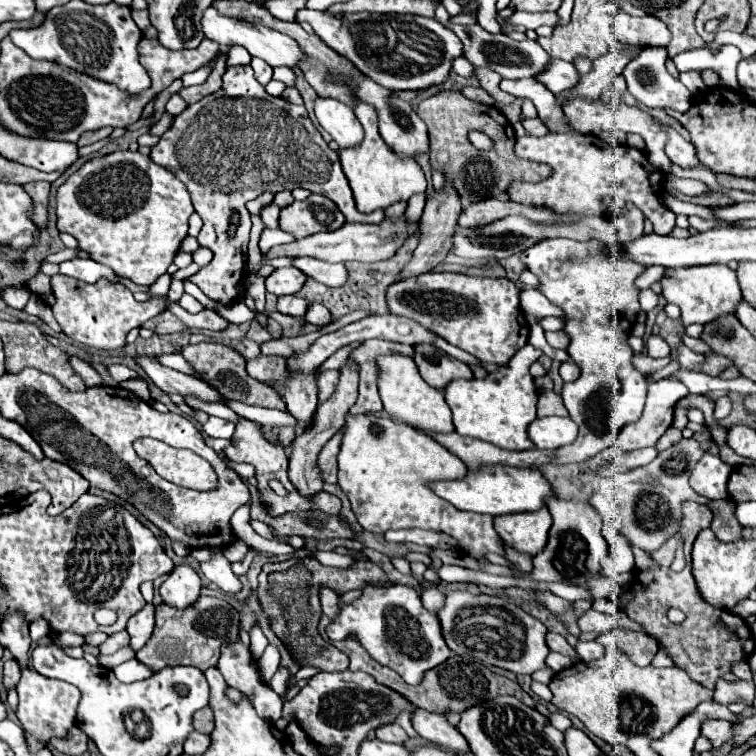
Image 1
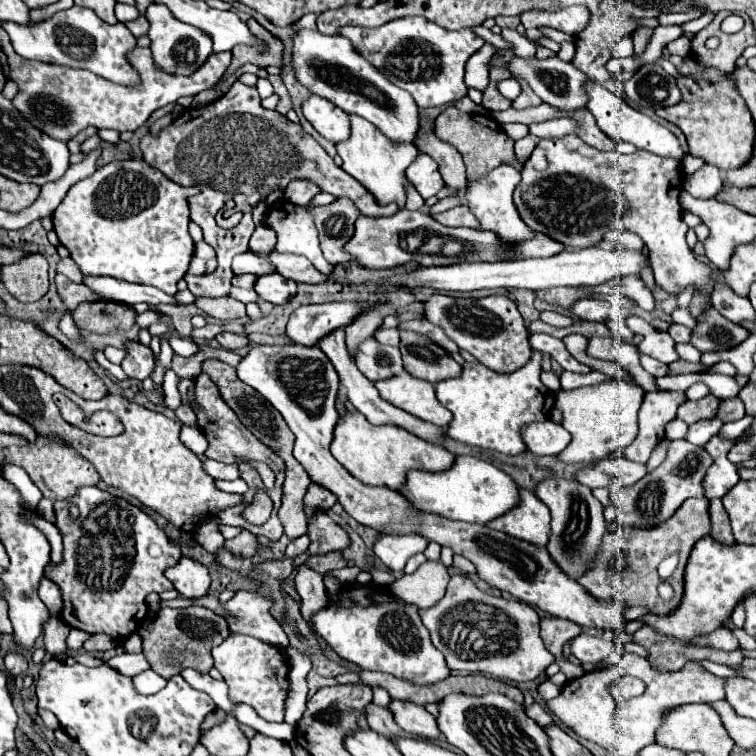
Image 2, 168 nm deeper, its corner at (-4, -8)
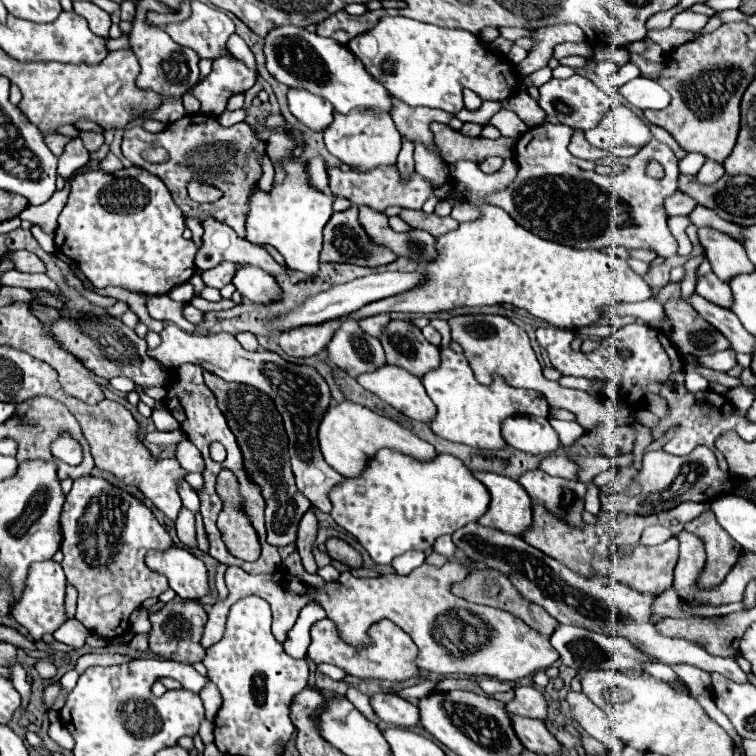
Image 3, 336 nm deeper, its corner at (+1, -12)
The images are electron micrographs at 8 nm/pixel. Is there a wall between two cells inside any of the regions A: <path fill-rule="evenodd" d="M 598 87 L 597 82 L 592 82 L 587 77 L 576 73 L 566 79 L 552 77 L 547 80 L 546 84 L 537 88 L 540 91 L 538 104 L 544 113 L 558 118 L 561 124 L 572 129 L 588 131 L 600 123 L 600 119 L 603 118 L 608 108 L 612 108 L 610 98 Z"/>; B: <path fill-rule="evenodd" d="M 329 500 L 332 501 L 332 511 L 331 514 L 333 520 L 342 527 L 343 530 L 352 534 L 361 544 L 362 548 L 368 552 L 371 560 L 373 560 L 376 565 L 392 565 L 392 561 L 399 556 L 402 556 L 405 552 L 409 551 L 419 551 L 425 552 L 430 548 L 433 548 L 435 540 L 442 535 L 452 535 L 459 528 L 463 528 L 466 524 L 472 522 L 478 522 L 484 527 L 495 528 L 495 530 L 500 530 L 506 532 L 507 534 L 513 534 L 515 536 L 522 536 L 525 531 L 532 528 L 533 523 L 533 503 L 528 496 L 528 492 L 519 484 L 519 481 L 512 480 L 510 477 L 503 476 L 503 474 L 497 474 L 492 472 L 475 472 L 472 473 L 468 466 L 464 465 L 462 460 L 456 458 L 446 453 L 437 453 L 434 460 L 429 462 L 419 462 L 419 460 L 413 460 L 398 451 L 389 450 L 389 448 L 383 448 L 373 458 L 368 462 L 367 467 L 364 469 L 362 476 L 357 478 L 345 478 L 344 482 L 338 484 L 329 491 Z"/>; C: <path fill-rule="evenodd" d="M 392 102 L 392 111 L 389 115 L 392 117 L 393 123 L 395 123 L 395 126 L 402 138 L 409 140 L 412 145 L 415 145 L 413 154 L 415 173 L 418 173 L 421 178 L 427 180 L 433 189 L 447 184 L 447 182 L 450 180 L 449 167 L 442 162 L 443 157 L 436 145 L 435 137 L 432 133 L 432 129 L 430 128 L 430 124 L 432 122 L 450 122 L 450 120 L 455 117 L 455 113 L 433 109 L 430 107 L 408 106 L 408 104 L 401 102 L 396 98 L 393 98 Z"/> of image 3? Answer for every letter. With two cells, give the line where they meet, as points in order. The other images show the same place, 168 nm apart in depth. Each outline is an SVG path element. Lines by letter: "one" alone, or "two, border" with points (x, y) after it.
A: one
B: two, border (475, 473), (474, 475), (483, 484), (490, 496), (489, 505), (478, 521)
C: two, border (415, 145), (423, 145), (441, 160)

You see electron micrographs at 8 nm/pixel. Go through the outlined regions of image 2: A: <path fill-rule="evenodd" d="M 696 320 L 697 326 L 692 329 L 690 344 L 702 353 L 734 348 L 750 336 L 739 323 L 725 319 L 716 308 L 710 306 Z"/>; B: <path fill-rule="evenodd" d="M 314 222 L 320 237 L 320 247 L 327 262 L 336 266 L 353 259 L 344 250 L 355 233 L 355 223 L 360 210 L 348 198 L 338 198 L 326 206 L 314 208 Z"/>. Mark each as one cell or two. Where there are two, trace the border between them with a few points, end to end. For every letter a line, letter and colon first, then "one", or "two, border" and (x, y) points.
A: one
B: one

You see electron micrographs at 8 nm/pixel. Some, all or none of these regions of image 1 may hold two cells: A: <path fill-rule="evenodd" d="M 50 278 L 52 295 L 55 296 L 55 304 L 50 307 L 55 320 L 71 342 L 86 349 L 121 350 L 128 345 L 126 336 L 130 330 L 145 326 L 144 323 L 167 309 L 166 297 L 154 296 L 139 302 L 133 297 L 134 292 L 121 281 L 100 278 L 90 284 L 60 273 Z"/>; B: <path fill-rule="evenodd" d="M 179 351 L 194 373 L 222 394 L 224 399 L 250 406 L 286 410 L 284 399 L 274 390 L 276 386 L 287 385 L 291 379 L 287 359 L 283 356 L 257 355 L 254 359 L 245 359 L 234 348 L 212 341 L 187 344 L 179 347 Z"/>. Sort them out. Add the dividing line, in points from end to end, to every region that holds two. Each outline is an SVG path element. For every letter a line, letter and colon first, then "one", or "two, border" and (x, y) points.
A: one
B: two, border (246, 359), (246, 371), (261, 382), (273, 387)

